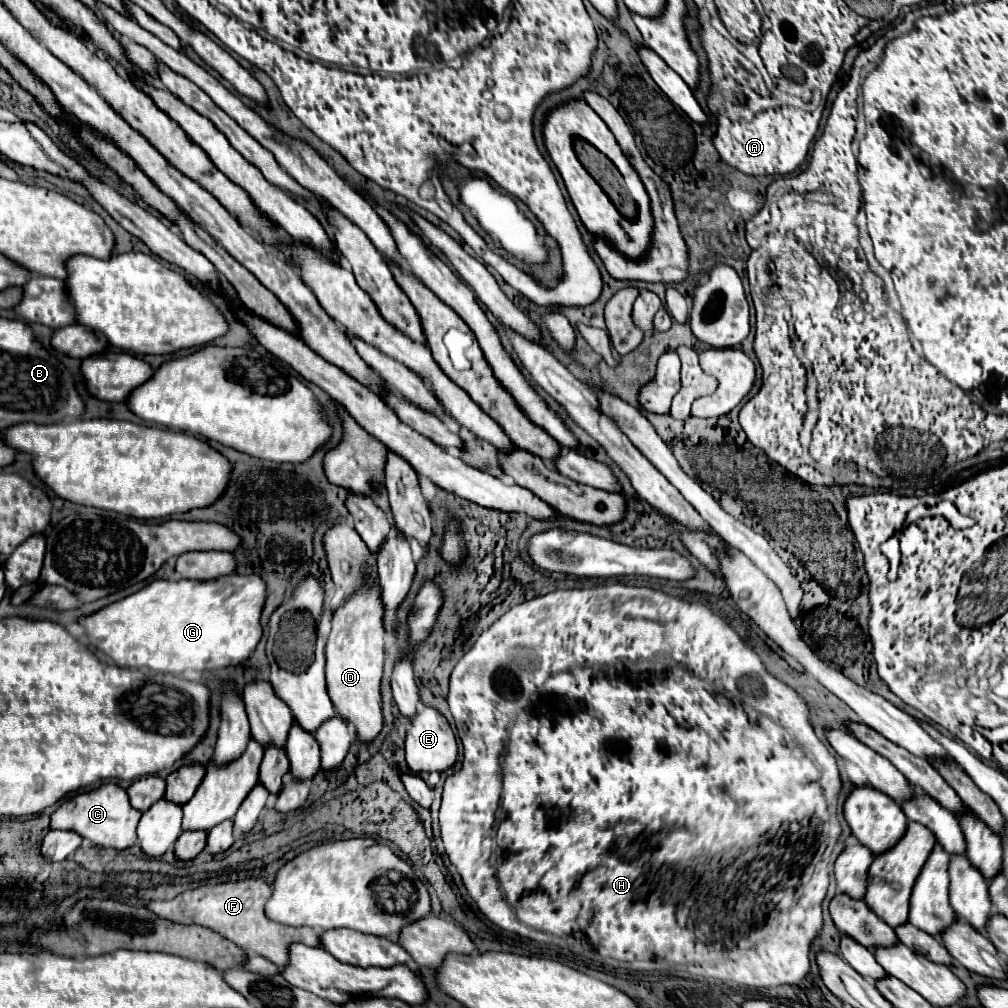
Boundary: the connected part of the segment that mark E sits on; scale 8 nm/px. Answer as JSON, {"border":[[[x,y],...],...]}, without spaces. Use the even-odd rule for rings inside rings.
{"border":[[[419,704],[415,716],[409,722],[407,728],[407,740],[405,740],[405,754],[407,754],[407,766],[411,772],[433,772],[433,770],[447,770],[457,760],[457,742],[453,736],[453,730],[447,722],[447,718],[433,706]]]}

